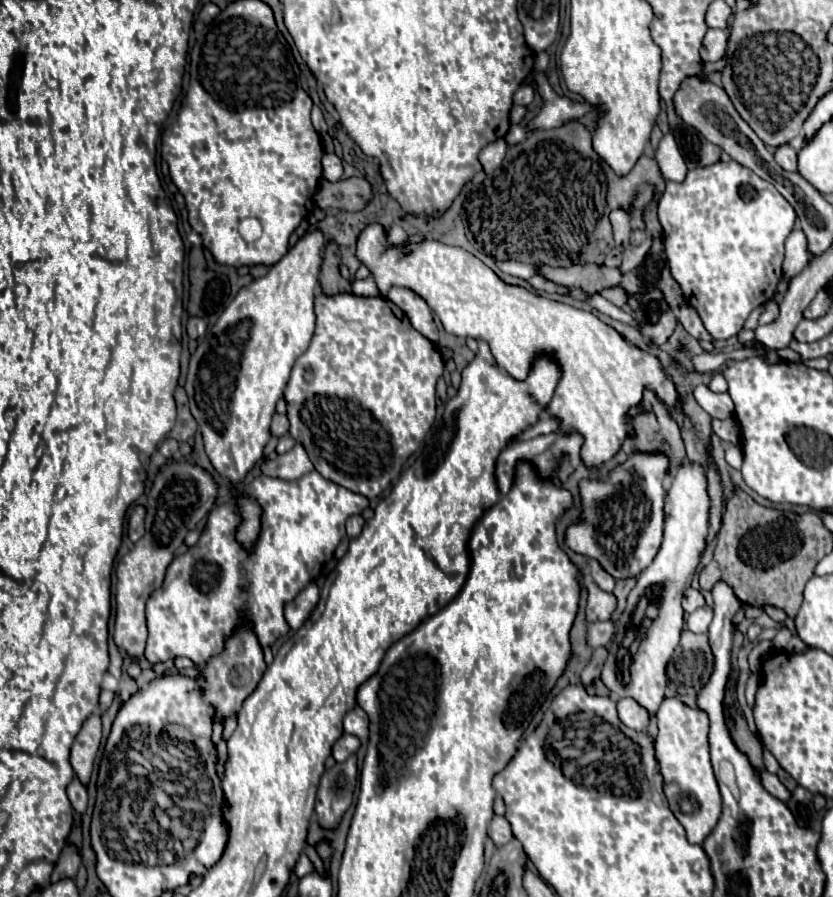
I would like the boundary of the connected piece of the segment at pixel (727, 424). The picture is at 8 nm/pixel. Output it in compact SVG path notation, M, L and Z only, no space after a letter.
M714 418L710 422L710 428L716 436L720 436L726 442L732 442L732 444L740 442L740 426L738 426L738 422L734 422L734 418L726 418L726 420Z

